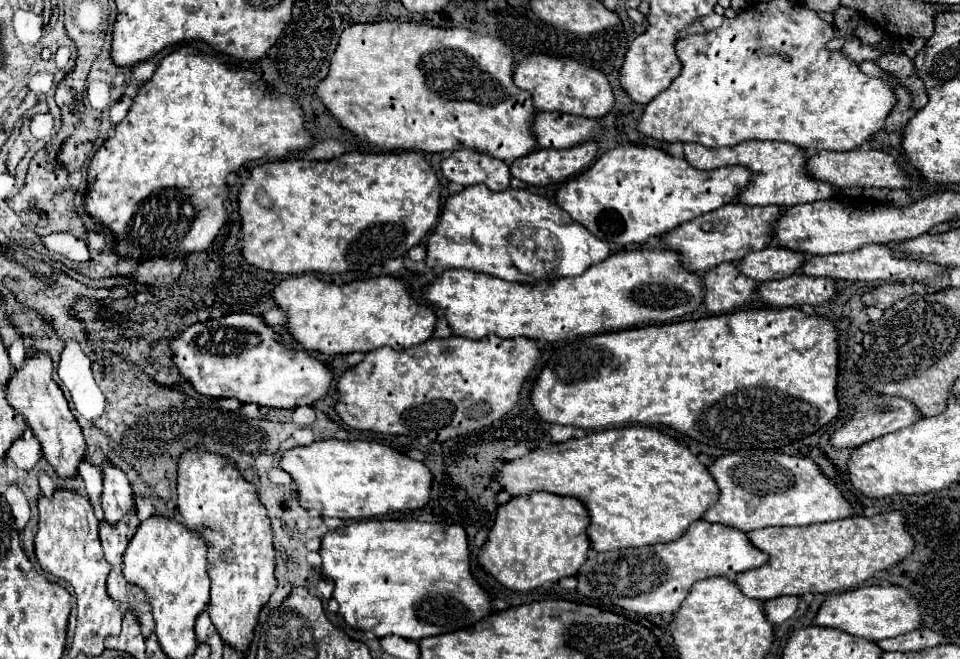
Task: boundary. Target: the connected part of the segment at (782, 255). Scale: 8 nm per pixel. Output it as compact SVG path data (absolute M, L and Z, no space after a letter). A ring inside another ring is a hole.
M767 246L759 252L747 254L739 264L739 272L755 282L765 282L773 278L787 278L795 274L797 268L801 268L805 260L805 254L791 252L779 246Z

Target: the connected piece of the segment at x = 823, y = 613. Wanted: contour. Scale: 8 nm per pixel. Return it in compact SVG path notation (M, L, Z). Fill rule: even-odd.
M861 586L855 590L831 594L815 616L817 626L837 628L849 632L851 636L867 638L871 642L907 634L919 626L919 606L911 600L909 592L903 592L899 586Z

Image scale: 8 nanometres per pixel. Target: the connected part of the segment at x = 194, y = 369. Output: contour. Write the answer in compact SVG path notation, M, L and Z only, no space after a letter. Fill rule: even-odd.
M237 312L217 320L191 324L169 342L169 348L179 374L193 386L193 390L209 398L237 398L243 404L257 404L267 408L311 406L315 400L327 394L333 380L331 370L323 362L315 360L309 352L301 348L281 344L281 338L259 316L253 314Z

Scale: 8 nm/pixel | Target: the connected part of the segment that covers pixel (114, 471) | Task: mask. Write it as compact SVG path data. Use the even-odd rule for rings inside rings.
M105 464L103 466L103 494L101 494L101 504L105 512L105 520L113 526L121 522L127 514L135 510L133 502L133 492L129 486L129 480L123 470Z

